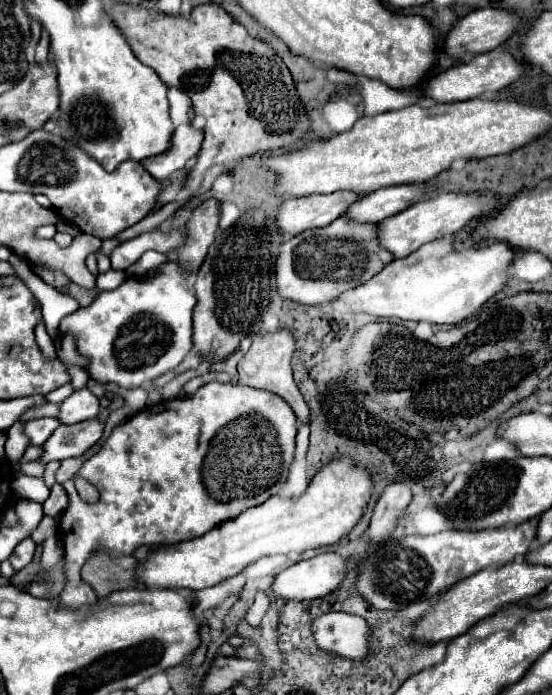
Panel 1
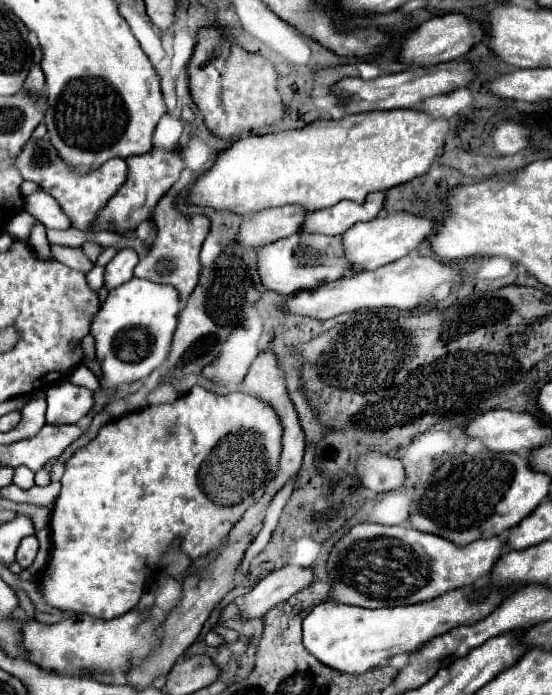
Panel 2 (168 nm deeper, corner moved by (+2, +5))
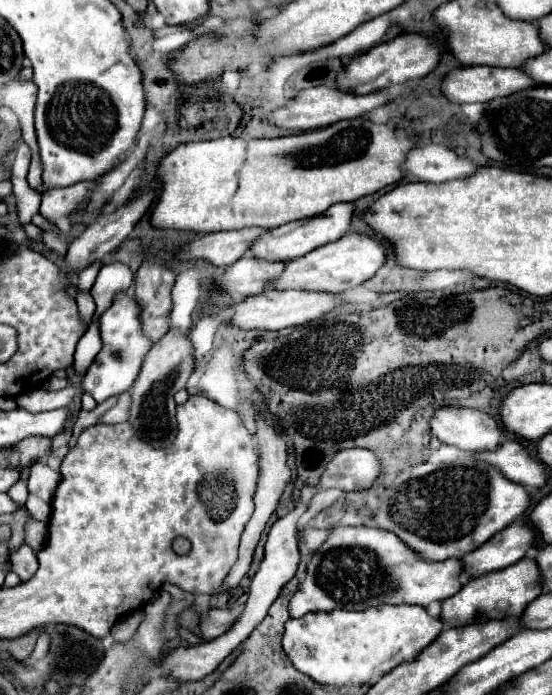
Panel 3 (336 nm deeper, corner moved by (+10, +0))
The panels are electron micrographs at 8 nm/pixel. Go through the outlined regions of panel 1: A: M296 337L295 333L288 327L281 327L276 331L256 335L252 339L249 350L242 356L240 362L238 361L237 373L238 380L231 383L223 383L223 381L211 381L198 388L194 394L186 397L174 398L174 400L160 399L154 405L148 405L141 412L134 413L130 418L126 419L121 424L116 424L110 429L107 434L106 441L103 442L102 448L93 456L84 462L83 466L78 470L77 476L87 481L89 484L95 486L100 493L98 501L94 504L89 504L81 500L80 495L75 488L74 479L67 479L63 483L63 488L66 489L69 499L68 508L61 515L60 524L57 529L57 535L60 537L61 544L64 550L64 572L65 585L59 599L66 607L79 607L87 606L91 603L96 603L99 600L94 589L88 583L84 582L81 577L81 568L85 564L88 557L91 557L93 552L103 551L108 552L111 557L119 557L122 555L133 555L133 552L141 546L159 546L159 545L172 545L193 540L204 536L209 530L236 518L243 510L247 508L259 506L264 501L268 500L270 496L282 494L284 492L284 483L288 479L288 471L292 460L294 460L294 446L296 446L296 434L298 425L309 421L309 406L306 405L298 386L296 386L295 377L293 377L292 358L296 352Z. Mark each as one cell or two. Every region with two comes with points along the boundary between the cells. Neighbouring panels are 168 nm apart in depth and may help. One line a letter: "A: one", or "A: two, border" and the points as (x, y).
A: two, border (237, 382), (276, 393), (287, 403), (300, 423)

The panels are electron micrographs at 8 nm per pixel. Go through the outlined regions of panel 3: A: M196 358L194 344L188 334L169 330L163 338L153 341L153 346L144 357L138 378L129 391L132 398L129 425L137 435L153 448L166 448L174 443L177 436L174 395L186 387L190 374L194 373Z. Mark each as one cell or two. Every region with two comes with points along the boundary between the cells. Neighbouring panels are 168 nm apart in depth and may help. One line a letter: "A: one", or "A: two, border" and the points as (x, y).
A: one

